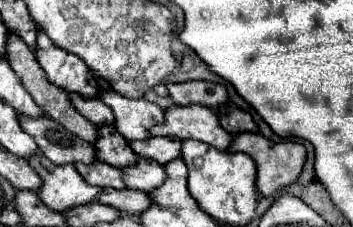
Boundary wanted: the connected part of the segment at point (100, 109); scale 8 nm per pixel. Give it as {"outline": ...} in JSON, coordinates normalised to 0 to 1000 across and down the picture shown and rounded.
{"outline":[[[198,419],[204,463],[227,507],[238,507],[249,533],[266,551],[295,551],[295,542],[323,542],[317,480],[300,454],[283,454],[283,436],[227,436],[227,419]]]}

